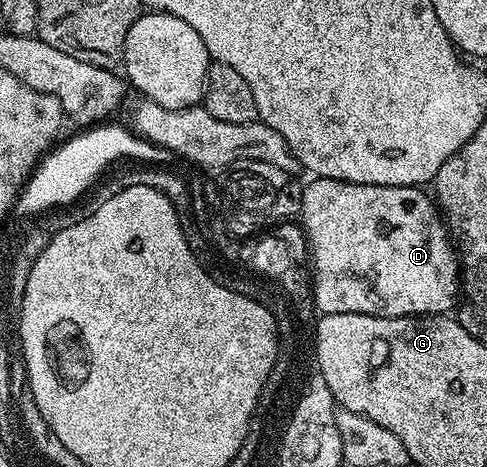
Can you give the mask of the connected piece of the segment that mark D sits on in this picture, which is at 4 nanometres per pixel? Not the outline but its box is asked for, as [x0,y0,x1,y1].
[299,177,459,317]

